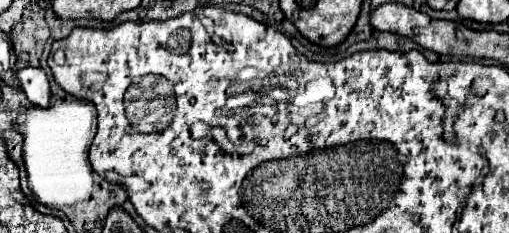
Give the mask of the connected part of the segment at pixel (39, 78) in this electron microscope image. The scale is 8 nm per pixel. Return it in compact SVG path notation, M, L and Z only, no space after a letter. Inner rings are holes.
M24 67L18 71L18 79L22 85L22 91L26 99L38 107L48 107L50 105L50 85L46 79L46 73L38 67Z

